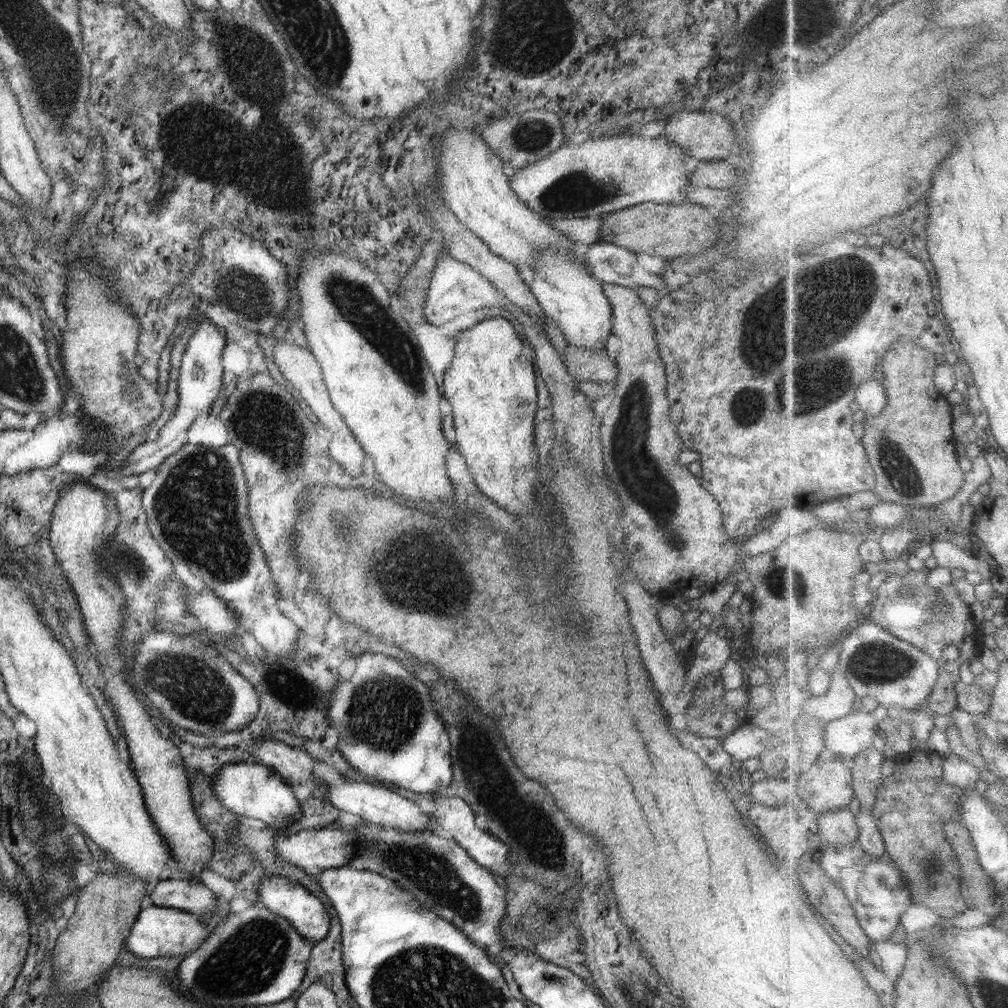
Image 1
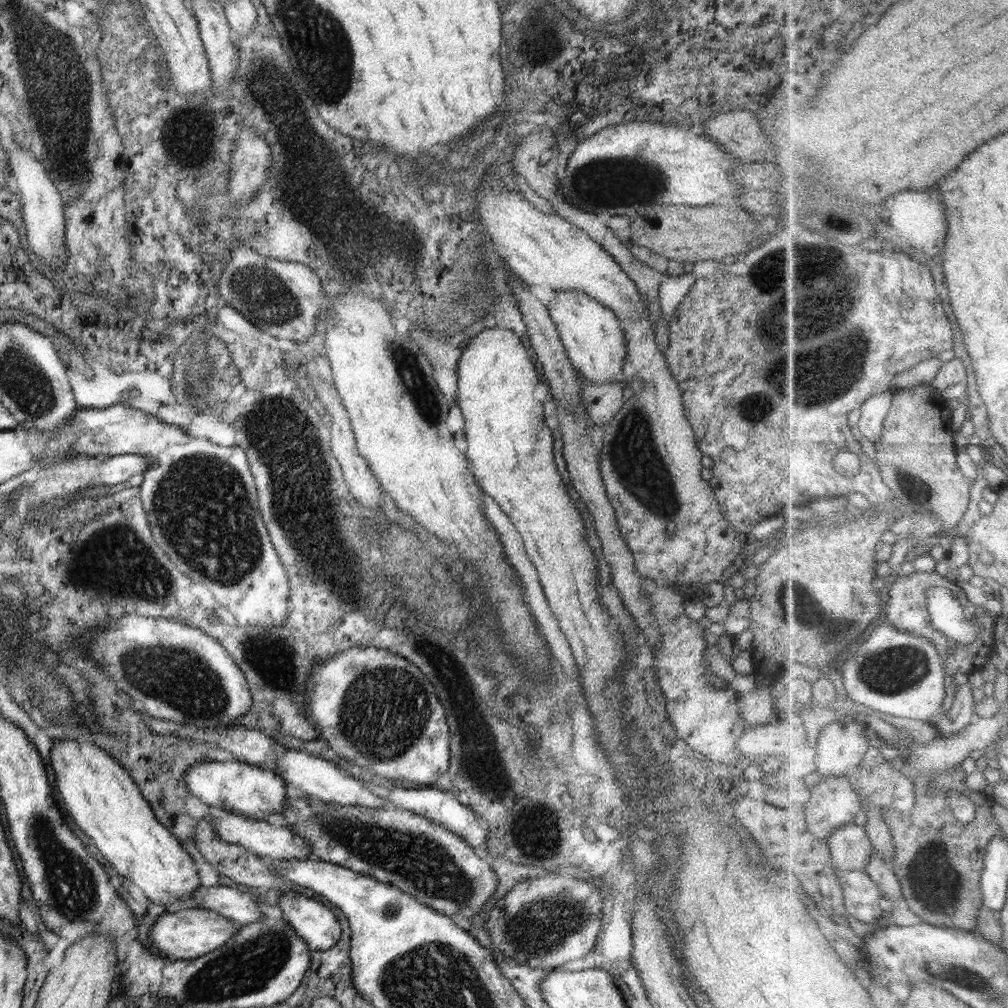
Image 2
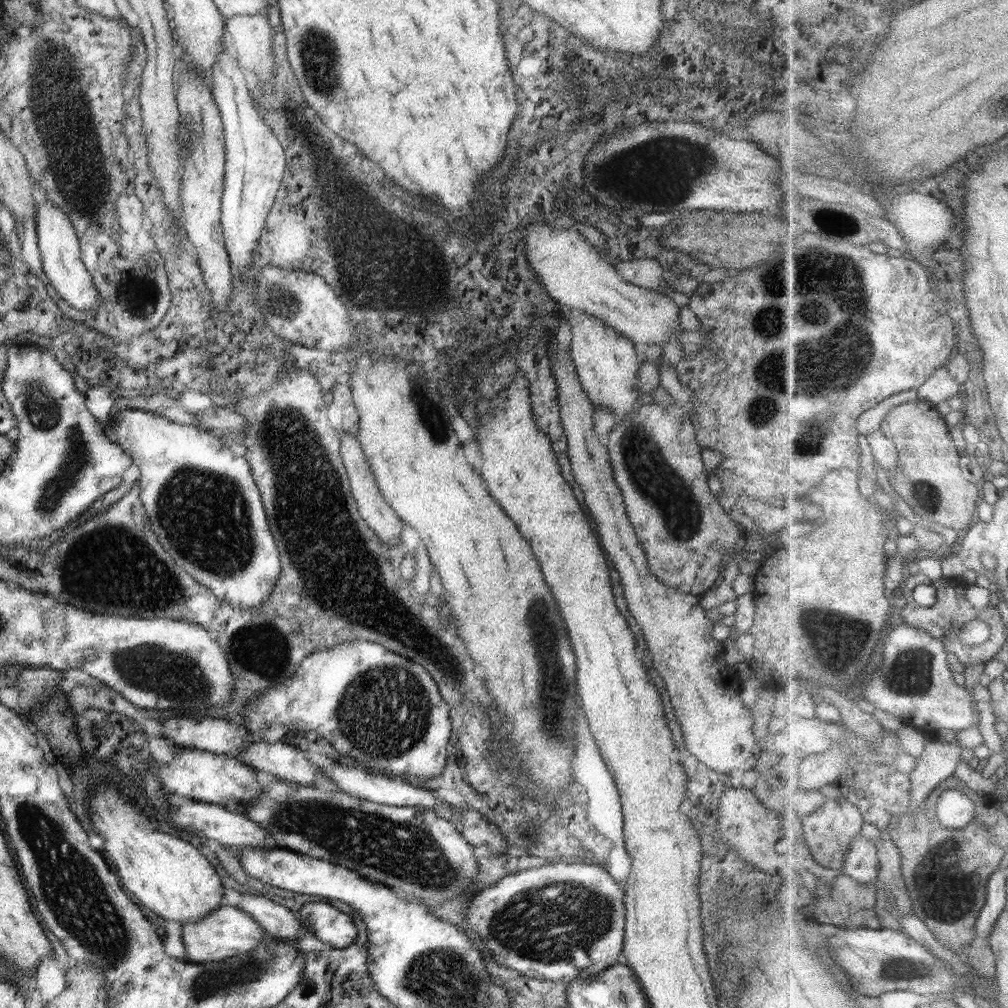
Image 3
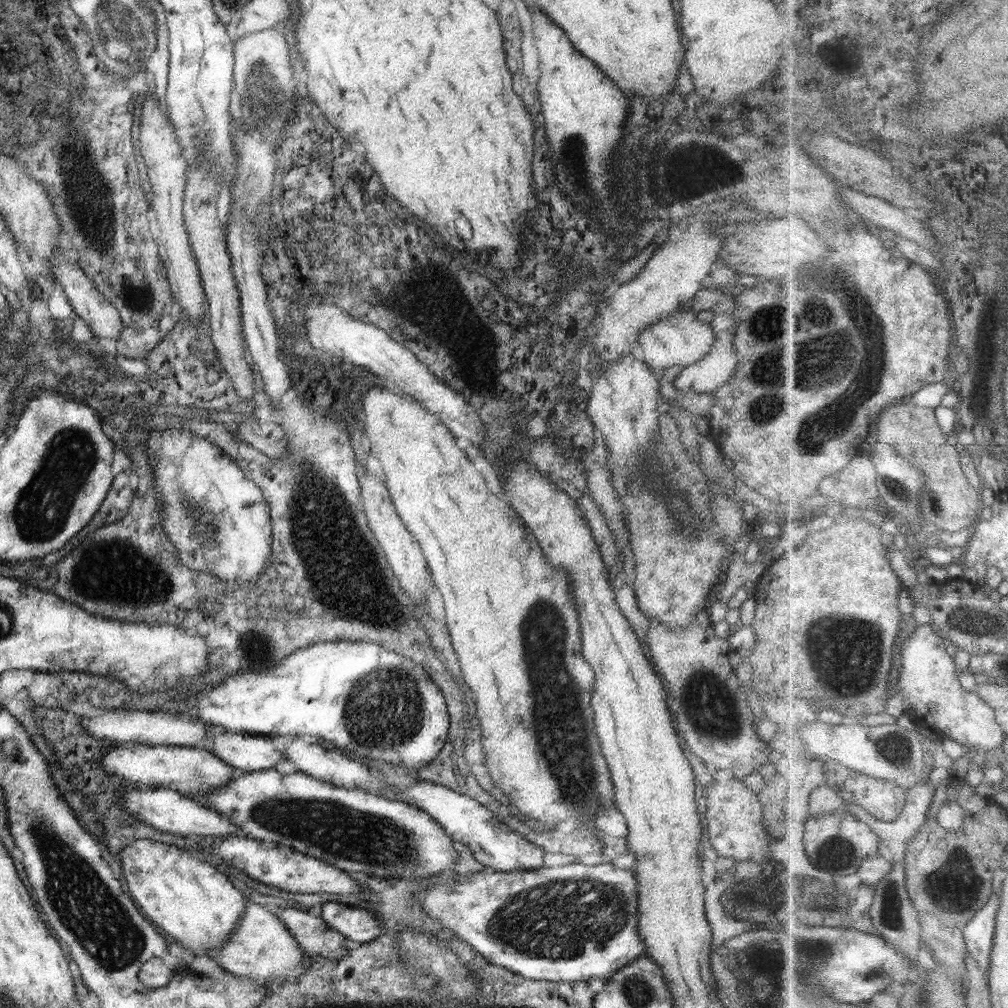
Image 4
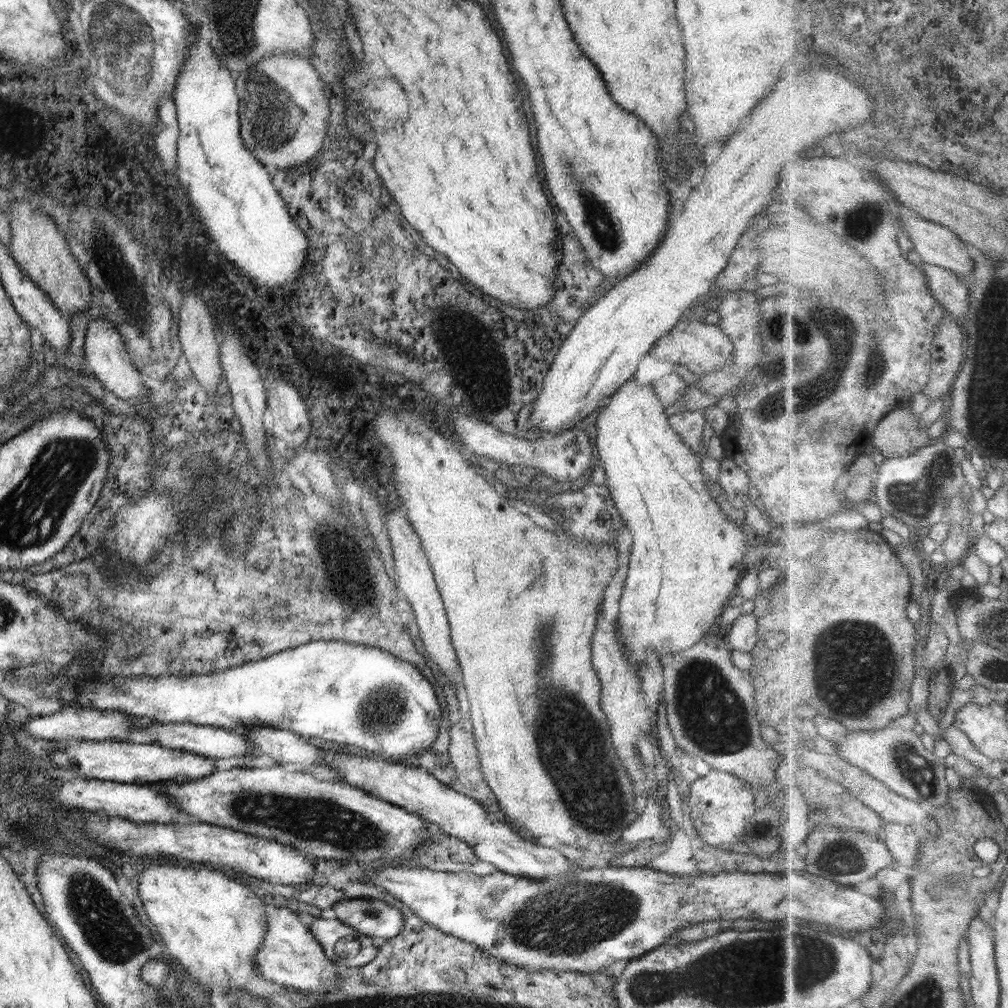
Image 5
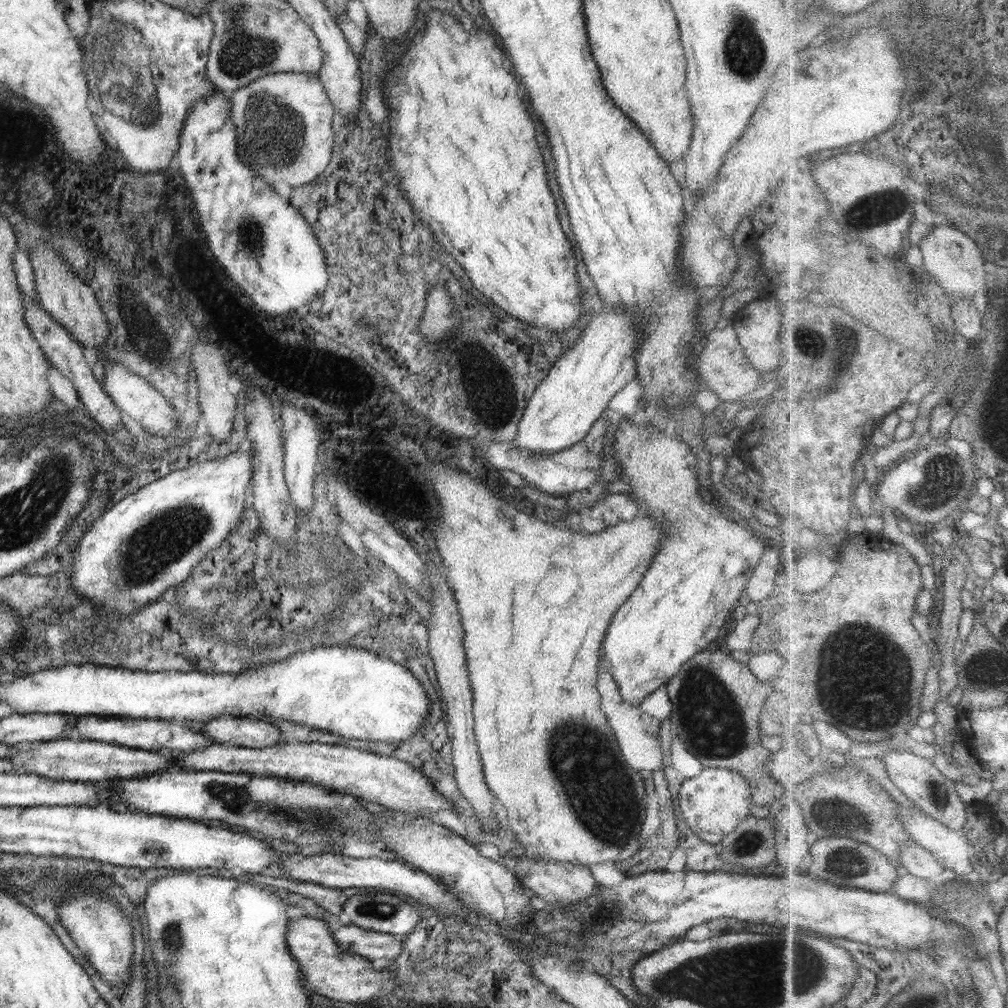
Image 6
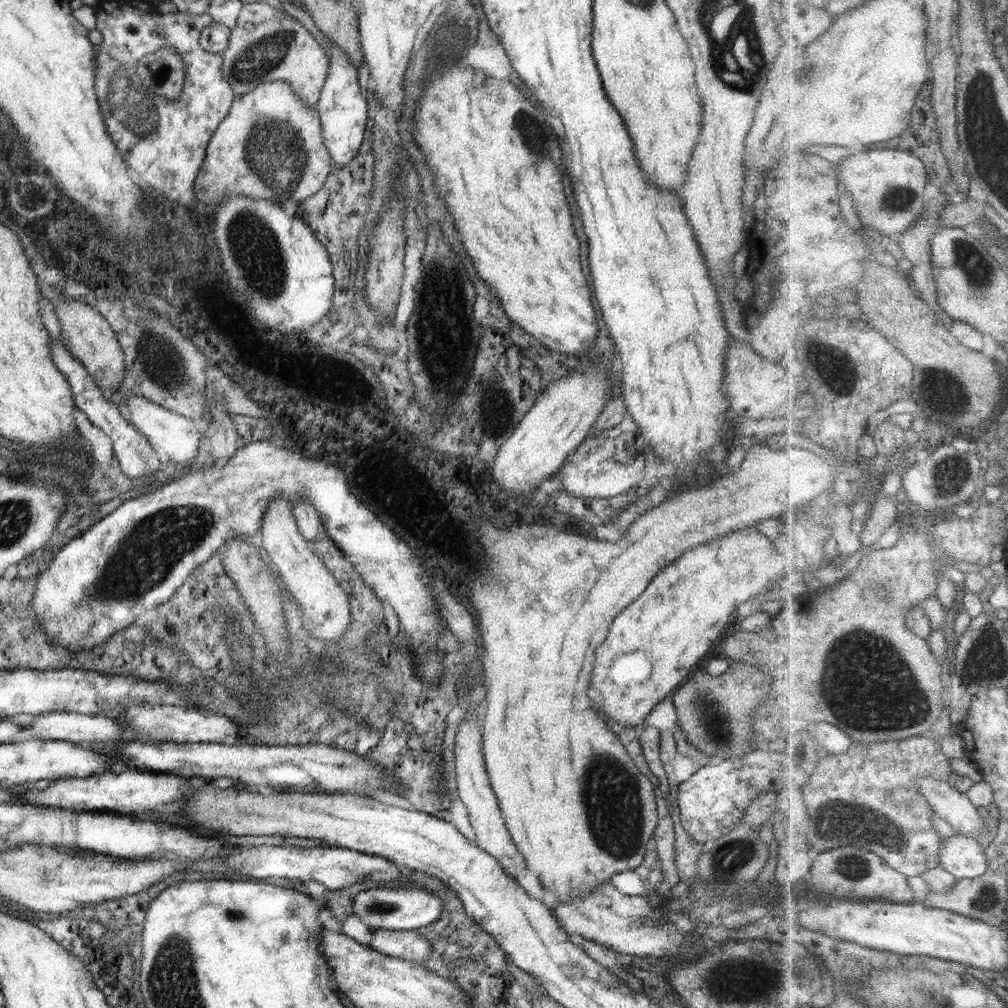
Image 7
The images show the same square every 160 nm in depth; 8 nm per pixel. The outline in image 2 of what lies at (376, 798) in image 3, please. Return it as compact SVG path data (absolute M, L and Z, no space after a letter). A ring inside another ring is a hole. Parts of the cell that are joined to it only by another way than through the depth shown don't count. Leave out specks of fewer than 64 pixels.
M392 788L388 797L381 796L386 802L390 802L391 806L398 807L420 814L429 818L432 822L437 822L445 826L450 832L457 834L463 838L476 851L486 843L486 830L481 824L476 822L474 812L470 810L460 799L452 792L440 792L436 788L426 788L426 790L404 790L404 788Z

